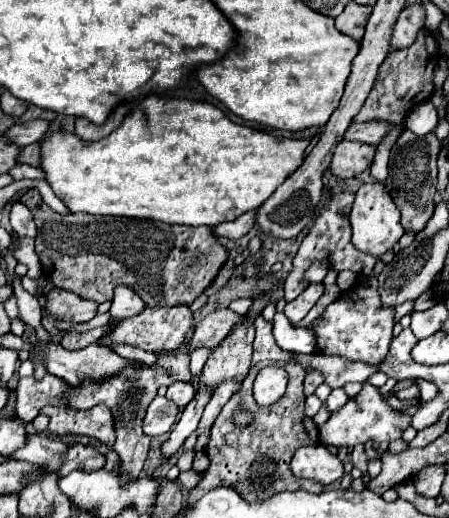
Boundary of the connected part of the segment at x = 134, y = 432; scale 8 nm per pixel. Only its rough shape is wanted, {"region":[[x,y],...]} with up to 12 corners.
{"region":[[187,353],[79,385],[75,409],[99,403],[115,417],[121,479],[137,479],[149,437],[145,409],[161,385],[189,381]]}

